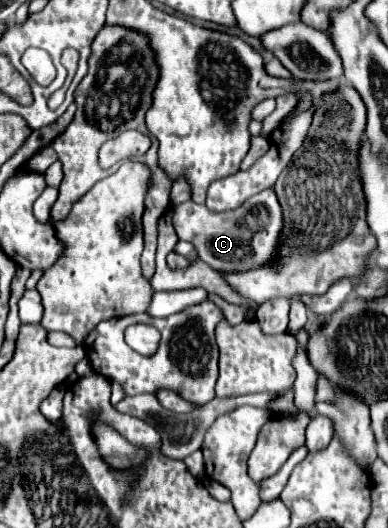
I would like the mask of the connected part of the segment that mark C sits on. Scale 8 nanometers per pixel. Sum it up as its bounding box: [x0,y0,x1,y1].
[174,190,282,270]

